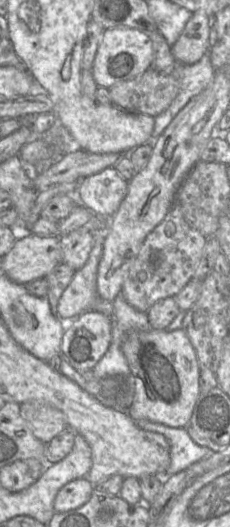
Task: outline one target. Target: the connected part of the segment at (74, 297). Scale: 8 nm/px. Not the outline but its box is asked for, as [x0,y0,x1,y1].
[57,230,113,321]

